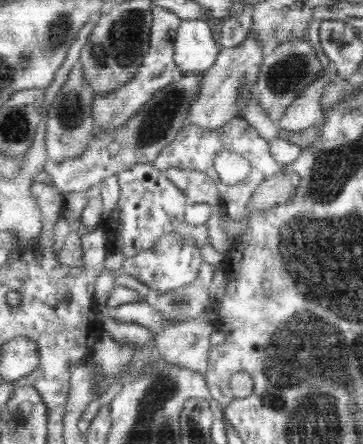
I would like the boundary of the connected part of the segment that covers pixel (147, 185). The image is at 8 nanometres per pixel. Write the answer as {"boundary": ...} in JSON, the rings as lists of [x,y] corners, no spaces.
{"boundary":[[[140,163],[117,174],[120,198],[116,208],[104,219],[107,233],[108,253],[121,252],[124,256],[136,256],[150,250],[158,238],[172,233],[174,228],[185,222],[187,193],[180,190],[164,172],[158,171],[153,163]]]}

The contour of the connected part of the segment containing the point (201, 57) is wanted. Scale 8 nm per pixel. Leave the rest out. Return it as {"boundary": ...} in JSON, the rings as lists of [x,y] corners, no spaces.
{"boundary":[[[208,17],[180,24],[173,54],[179,74],[202,74],[214,64],[222,50],[216,31],[216,24]]]}

